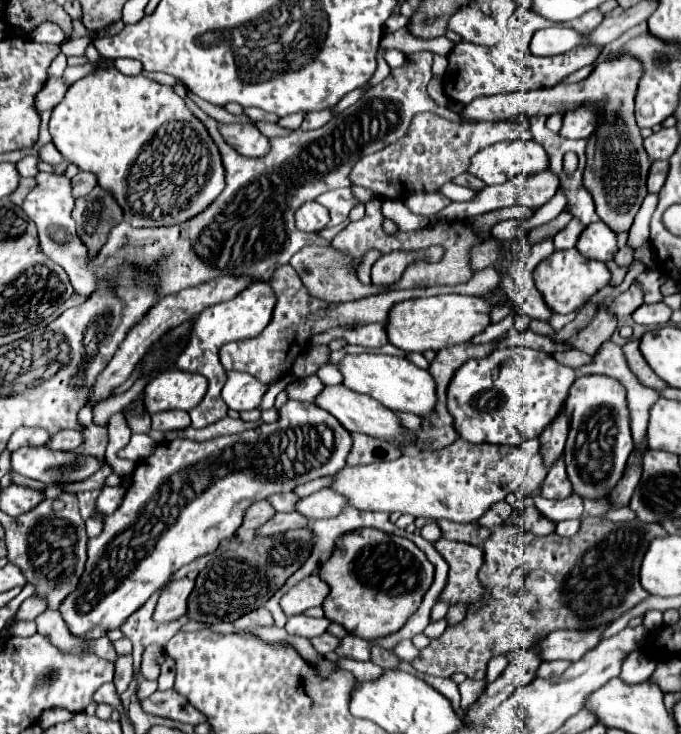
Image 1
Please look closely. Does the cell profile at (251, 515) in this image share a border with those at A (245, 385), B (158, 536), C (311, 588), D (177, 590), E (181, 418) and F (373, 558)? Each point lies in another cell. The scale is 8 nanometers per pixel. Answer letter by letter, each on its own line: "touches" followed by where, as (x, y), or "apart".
A: apart
B: touches (248, 507)
C: apart
D: apart
E: apart
F: apart

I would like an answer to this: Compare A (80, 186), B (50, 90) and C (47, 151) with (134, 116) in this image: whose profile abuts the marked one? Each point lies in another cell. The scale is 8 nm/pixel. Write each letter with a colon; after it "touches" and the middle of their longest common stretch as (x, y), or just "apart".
A: touches (92, 173)
B: touches (61, 99)
C: touches (58, 150)

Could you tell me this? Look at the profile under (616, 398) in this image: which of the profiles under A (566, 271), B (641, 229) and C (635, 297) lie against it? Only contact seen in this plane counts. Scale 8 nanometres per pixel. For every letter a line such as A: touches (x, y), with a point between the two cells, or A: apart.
A: apart
B: apart
C: apart

